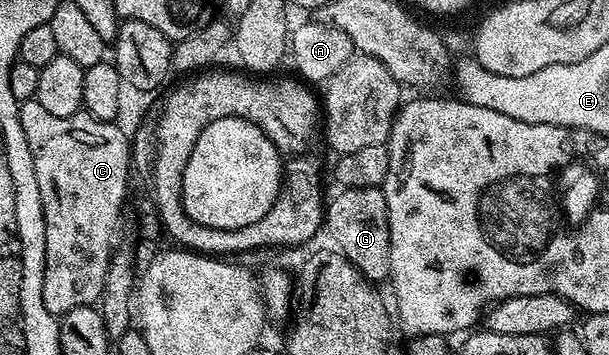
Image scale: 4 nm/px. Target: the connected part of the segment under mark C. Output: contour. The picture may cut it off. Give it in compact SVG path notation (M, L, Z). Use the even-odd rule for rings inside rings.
M30 99L19 105L19 120L21 129L25 133L25 141L29 145L29 153L33 157L33 173L37 177L37 189L41 193L41 205L43 206L43 220L45 221L45 261L43 262L43 300L45 309L56 317L69 313L69 309L89 307L98 304L103 298L103 286L105 285L105 273L111 264L113 246L111 238L115 235L115 226L119 223L119 213L123 209L123 197L127 193L127 174L133 171L133 147L129 142L129 135L122 131L118 122L106 123L97 117L86 113L80 113L73 117L53 117L40 105L36 99Z

